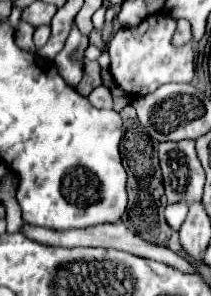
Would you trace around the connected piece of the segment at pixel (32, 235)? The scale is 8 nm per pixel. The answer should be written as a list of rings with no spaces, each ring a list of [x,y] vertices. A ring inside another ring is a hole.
[[[24,224],[22,226],[22,234],[26,234],[30,240],[36,240],[36,242],[42,242],[42,244],[50,244],[50,246],[102,246],[102,248],[116,248],[116,250],[124,250],[124,252],[130,252],[130,254],[136,254],[136,256],[142,256],[142,258],[150,258],[150,260],[158,260],[158,262],[164,262],[164,264],[170,264],[182,272],[194,272],[194,268],[184,260],[180,258],[178,254],[174,254],[172,250],[164,248],[164,246],[156,246],[156,244],[150,244],[146,240],[142,240],[138,234],[134,234],[132,230],[128,230],[124,224],[96,224],[96,226],[88,226],[88,228],[82,228],[82,230],[48,230],[48,228],[38,228],[38,226],[30,226],[30,224]]]

